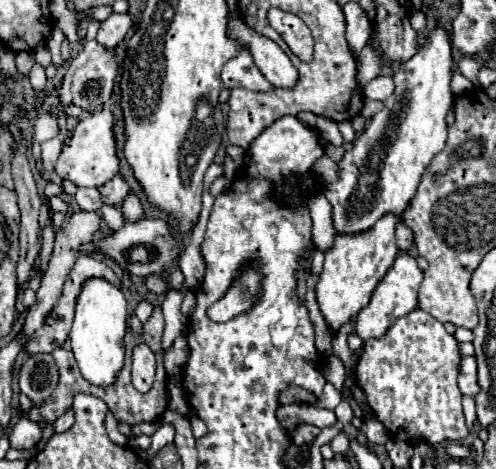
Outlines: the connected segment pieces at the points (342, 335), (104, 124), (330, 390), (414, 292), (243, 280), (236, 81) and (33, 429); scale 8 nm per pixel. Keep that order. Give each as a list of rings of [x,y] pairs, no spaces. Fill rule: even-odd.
[[[349,321],[342,329],[336,333],[336,337],[334,337],[334,341],[332,341],[332,353],[338,357],[338,359],[342,359],[342,363],[346,365],[346,367],[350,367],[350,363],[352,363],[352,359],[350,359],[350,349],[348,349],[347,337],[348,334],[353,331],[353,321]]]
[[[100,109],[82,117],[74,127],[70,141],[64,145],[58,157],[56,163],[58,177],[74,181],[76,187],[100,187],[108,179],[112,179],[120,169],[120,159],[116,153],[116,139],[112,129],[114,129],[114,115],[110,109]]]
[[[329,382],[326,383],[326,388],[321,397],[318,398],[318,401],[314,403],[316,407],[328,407],[328,409],[334,409],[341,401],[341,395],[334,385],[330,385]],[[328,401],[328,403],[326,403]]]
[[[400,253],[392,265],[392,269],[386,273],[386,277],[378,283],[368,307],[364,307],[358,317],[356,317],[356,335],[366,339],[372,337],[380,337],[384,335],[384,331],[388,331],[388,327],[392,325],[392,319],[400,319],[406,313],[410,313],[412,309],[418,307],[418,287],[422,283],[422,269],[418,267],[416,259],[410,257],[408,253]]]
[[[246,269],[228,293],[208,309],[208,317],[214,321],[228,321],[246,313],[260,295],[260,275],[252,269]]]
[[[242,47],[240,53],[222,67],[220,79],[228,89],[244,87],[252,91],[272,91],[272,85],[268,85],[264,75],[258,71],[246,47]]]
[[[22,415],[10,433],[10,443],[14,449],[30,449],[36,447],[40,437],[42,437],[40,425]]]

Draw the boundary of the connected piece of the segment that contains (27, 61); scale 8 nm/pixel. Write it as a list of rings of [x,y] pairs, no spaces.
[[[16,53],[16,67],[18,67],[18,71],[20,71],[24,77],[30,75],[32,65],[34,65],[32,53]]]

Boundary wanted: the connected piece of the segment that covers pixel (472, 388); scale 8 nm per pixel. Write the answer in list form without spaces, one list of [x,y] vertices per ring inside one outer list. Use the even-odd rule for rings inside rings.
[[[462,357],[460,373],[458,373],[458,387],[460,387],[462,395],[468,395],[468,397],[474,397],[480,391],[474,357]]]

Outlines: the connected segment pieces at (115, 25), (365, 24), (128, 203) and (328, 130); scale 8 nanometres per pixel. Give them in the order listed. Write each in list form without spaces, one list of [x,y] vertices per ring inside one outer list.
[[[112,13],[100,27],[96,41],[106,47],[116,47],[132,27],[130,13]]]
[[[346,3],[342,9],[344,9],[344,15],[346,15],[348,45],[350,45],[352,53],[358,55],[364,49],[366,41],[370,39],[370,33],[372,33],[370,19],[368,19],[366,11],[358,3]]]
[[[130,191],[130,193],[126,195],[126,199],[124,199],[124,203],[122,203],[122,213],[124,213],[124,219],[126,219],[128,223],[136,223],[136,221],[144,219],[142,201],[140,201],[140,197],[138,197],[134,191]]]
[[[318,117],[316,129],[318,129],[318,133],[320,133],[328,143],[332,143],[332,145],[342,145],[342,143],[344,143],[344,141],[342,141],[342,133],[340,133],[336,121],[326,119],[326,117]]]

